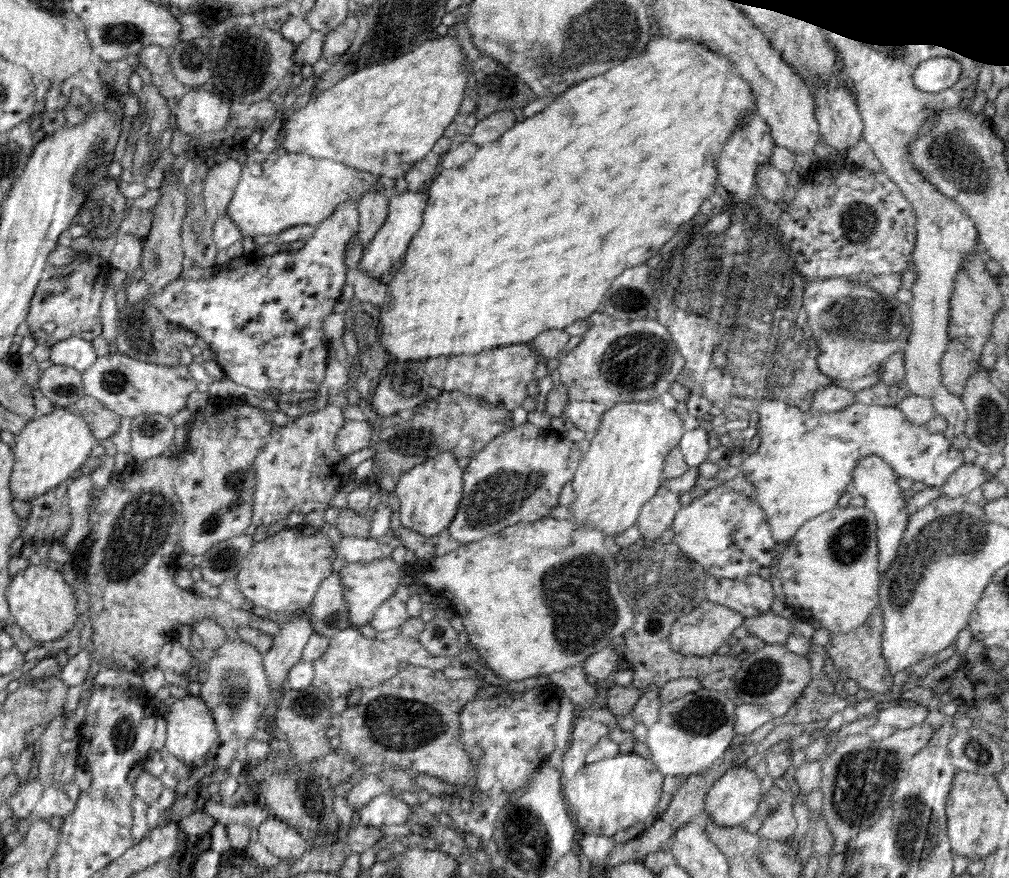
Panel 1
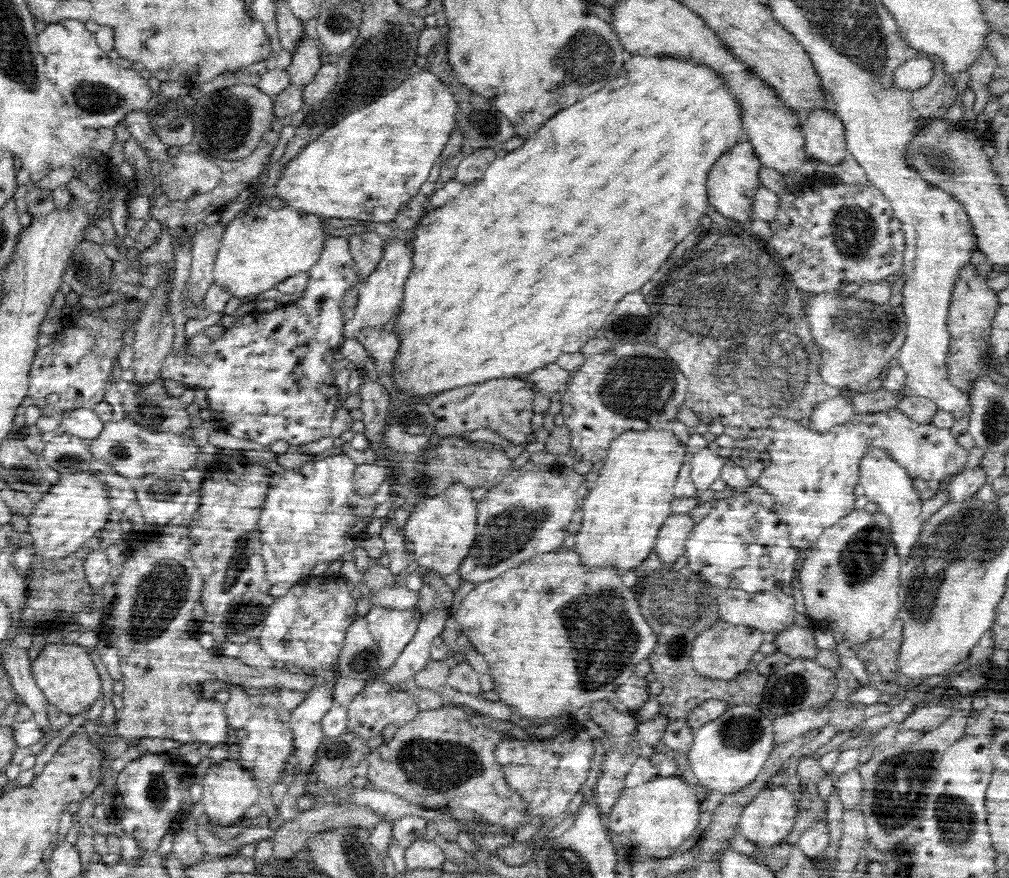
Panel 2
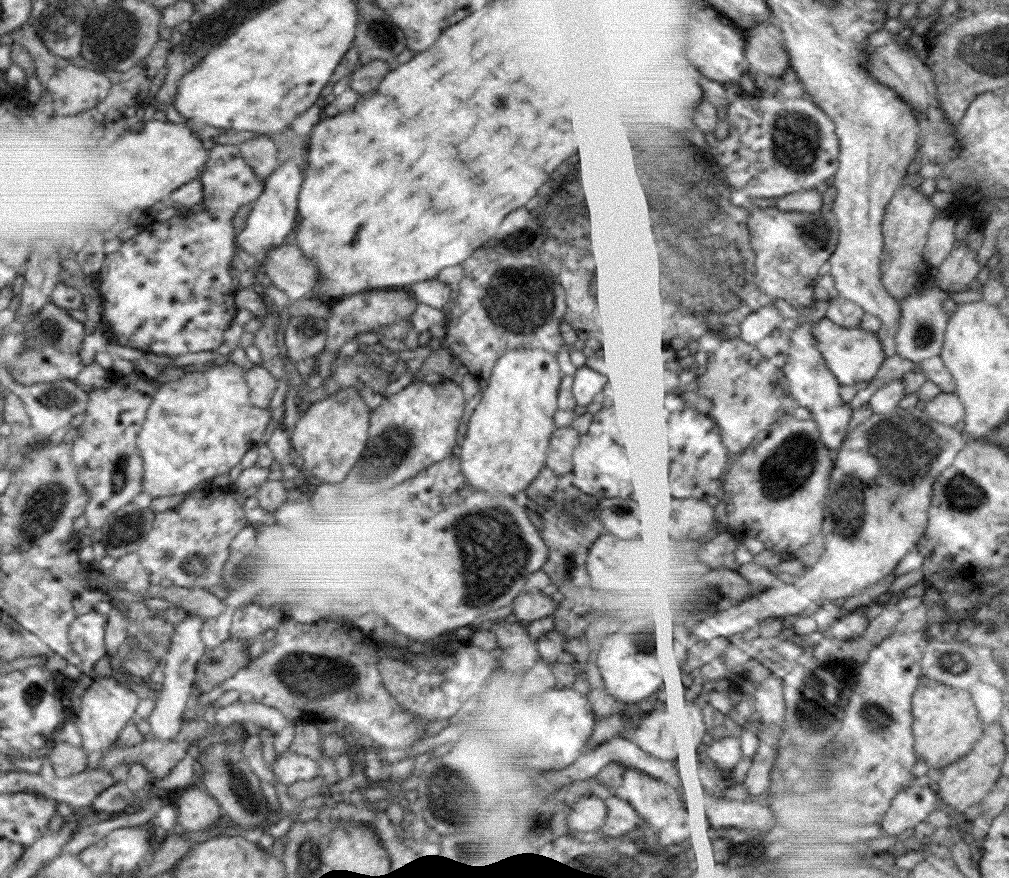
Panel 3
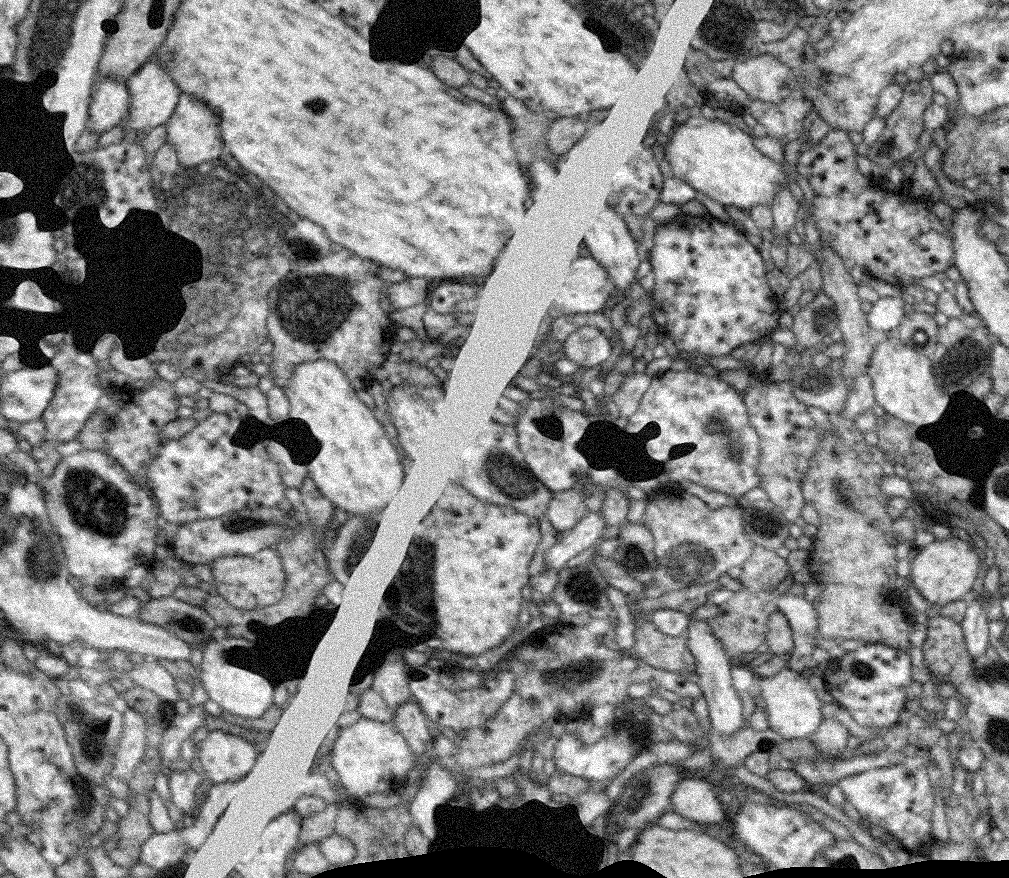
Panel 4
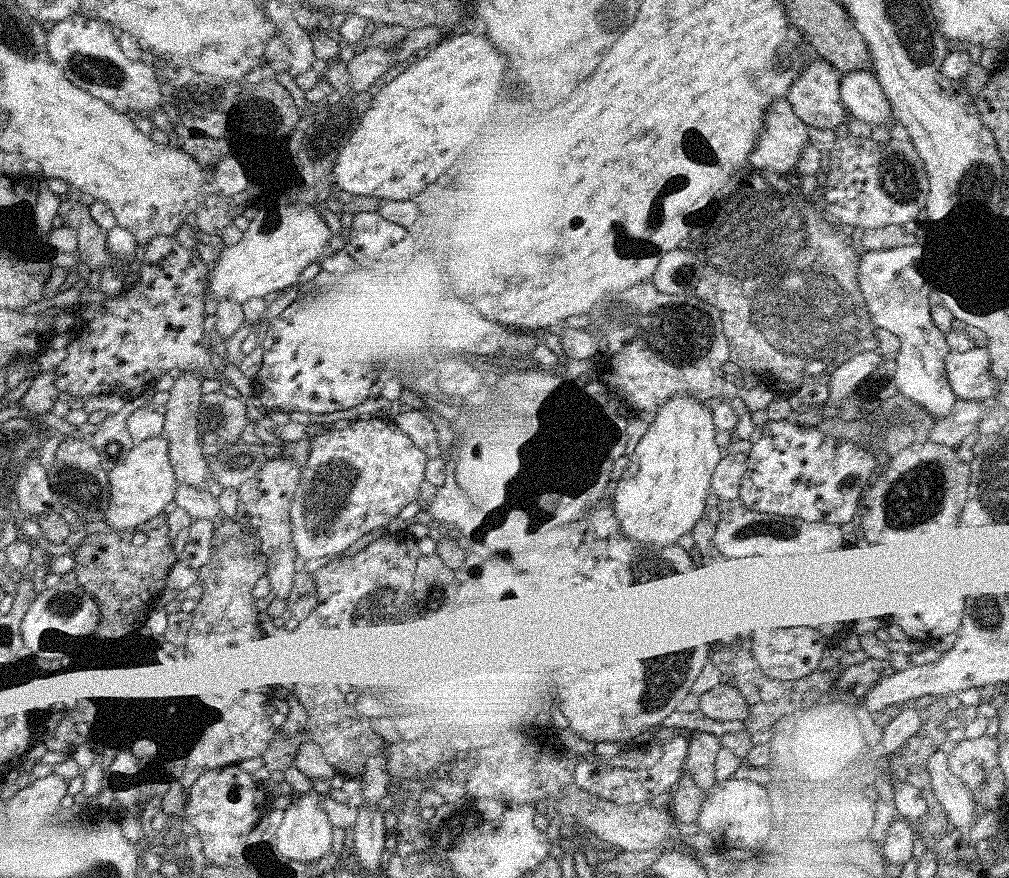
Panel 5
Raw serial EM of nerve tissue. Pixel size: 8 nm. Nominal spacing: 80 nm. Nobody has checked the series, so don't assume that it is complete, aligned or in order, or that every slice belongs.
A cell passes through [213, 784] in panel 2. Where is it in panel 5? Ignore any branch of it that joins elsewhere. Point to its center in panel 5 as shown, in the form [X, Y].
[307, 833]

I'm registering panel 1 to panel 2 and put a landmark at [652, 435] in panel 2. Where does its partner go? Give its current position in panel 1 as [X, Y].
[646, 413]

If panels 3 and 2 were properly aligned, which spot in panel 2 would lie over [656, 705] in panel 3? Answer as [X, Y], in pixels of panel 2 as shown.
[759, 795]

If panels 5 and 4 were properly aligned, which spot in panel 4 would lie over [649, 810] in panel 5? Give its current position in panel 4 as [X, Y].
[452, 737]

